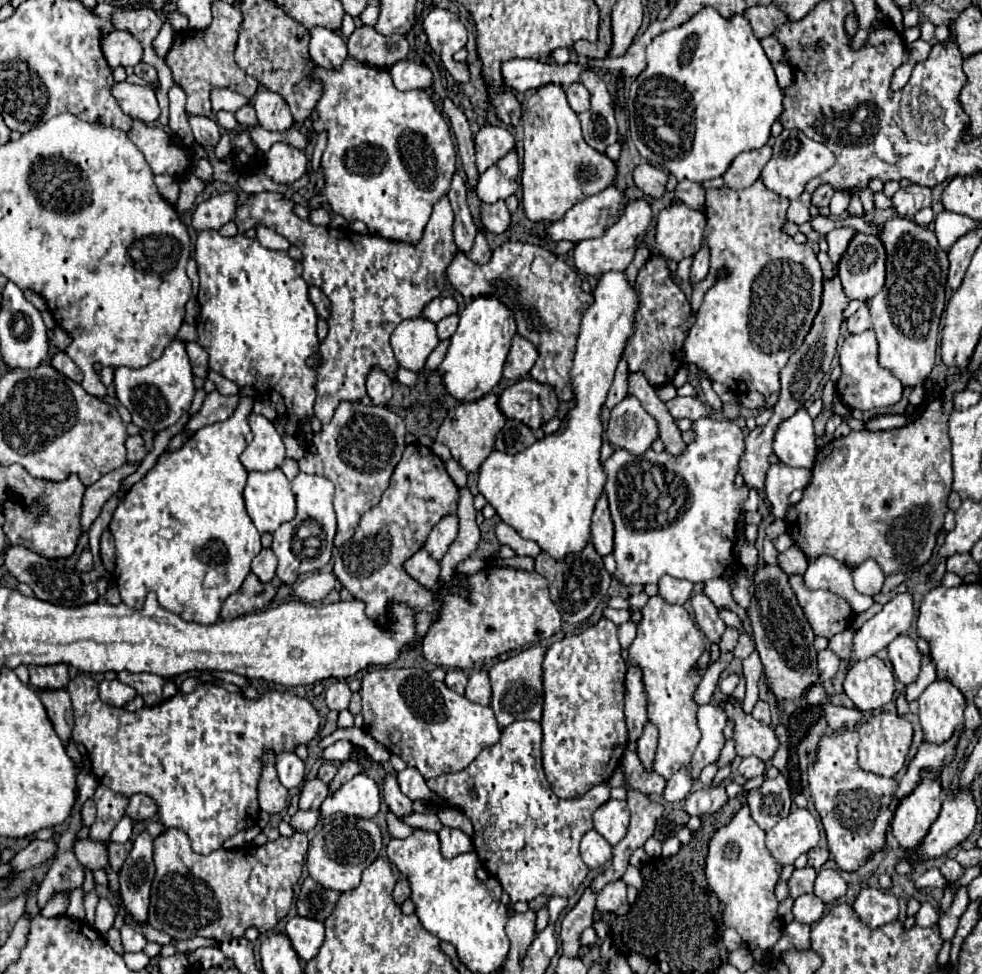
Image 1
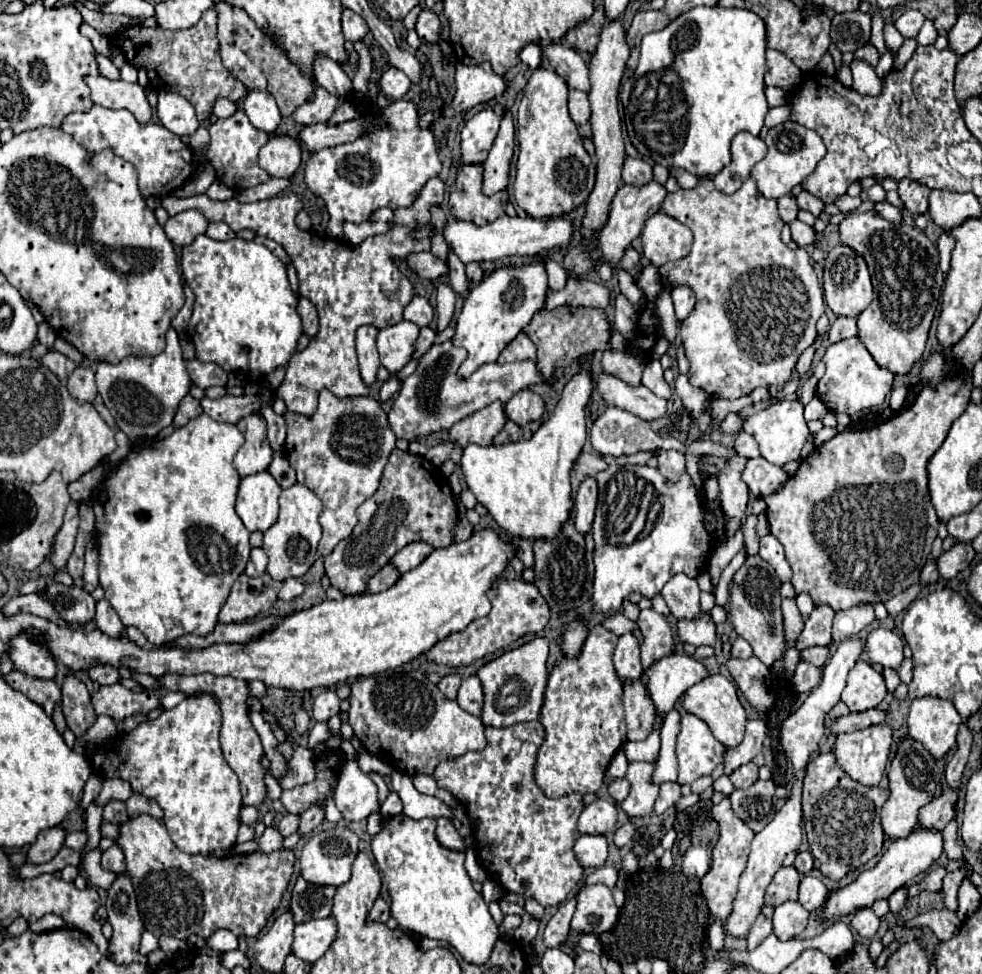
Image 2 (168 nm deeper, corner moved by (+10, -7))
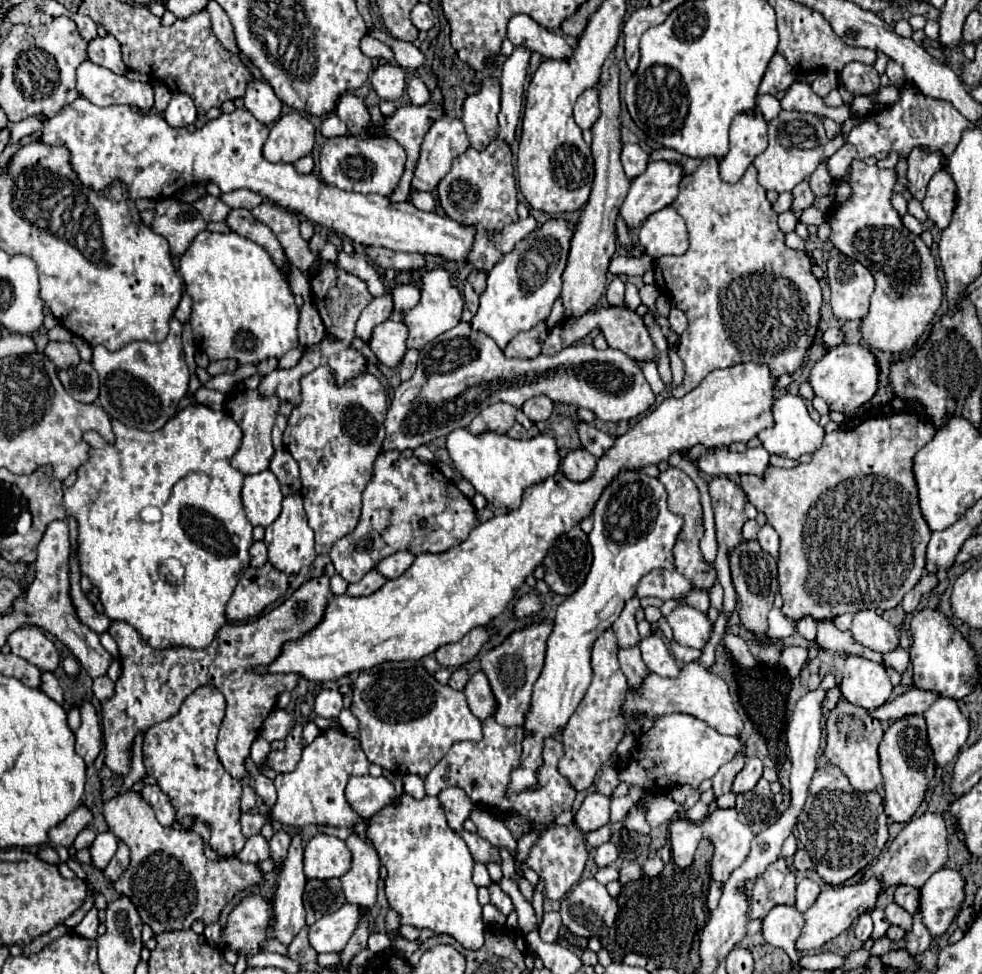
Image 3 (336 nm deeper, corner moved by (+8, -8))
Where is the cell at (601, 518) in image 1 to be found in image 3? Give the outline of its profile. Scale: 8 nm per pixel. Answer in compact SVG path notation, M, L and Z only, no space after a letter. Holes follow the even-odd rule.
M580 448L580 450L570 452L562 460L560 470L572 482L586 482L586 480L590 480L590 476L594 476L594 468L596 468L596 458L590 452Z

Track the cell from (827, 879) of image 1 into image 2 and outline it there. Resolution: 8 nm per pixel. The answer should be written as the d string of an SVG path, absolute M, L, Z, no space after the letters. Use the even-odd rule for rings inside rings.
M806 875L800 881L800 897L798 897L798 901L802 903L804 909L808 909L808 911L820 909L824 899L826 899L826 895L828 895L828 889L820 879Z

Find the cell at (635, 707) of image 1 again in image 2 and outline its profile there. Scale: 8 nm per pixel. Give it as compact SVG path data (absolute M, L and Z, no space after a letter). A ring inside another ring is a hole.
M624 633L618 637L618 645L614 651L614 667L618 677L624 679L638 679L642 675L640 663L640 643L632 633Z

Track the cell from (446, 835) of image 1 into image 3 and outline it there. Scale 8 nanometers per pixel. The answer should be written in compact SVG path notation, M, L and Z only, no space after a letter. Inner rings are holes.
M446 788L438 794L438 800L444 806L446 820L454 832L462 830L462 822L470 816L472 802L462 788Z

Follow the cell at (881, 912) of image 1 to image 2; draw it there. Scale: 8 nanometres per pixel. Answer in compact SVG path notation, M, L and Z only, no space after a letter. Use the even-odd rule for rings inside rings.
M870 907L866 909L860 909L852 915L852 931L858 933L862 939L872 939L878 931L878 925L880 925L880 919L874 915L874 911Z

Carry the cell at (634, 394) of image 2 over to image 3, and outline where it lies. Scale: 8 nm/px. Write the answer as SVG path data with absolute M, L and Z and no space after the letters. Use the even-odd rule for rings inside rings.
M460 322L458 326L440 334L434 342L428 342L422 348L414 376L396 388L392 404L386 414L384 450L406 450L406 448L416 450L418 446L424 446L434 438L448 436L454 428L466 428L472 422L472 418L478 416L478 412L482 412L484 408L488 408L498 400L520 408L528 398L538 394L548 396L552 402L564 402L564 404L576 404L580 408L588 408L604 422L638 418L656 402L656 396L648 386L642 370L636 366L636 362L630 356L626 356L620 350L614 348L596 350L594 346L588 344L576 344L564 348L554 356L540 354L534 360L506 358L504 352L494 344L494 340L490 340L484 332L474 332L470 324Z

